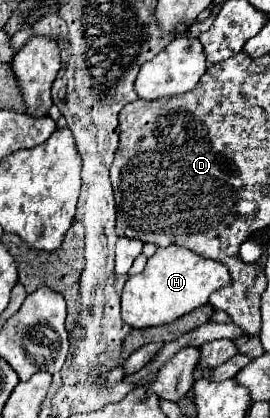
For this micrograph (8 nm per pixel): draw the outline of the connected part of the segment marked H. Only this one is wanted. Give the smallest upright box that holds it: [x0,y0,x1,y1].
[122,246,230,328]

